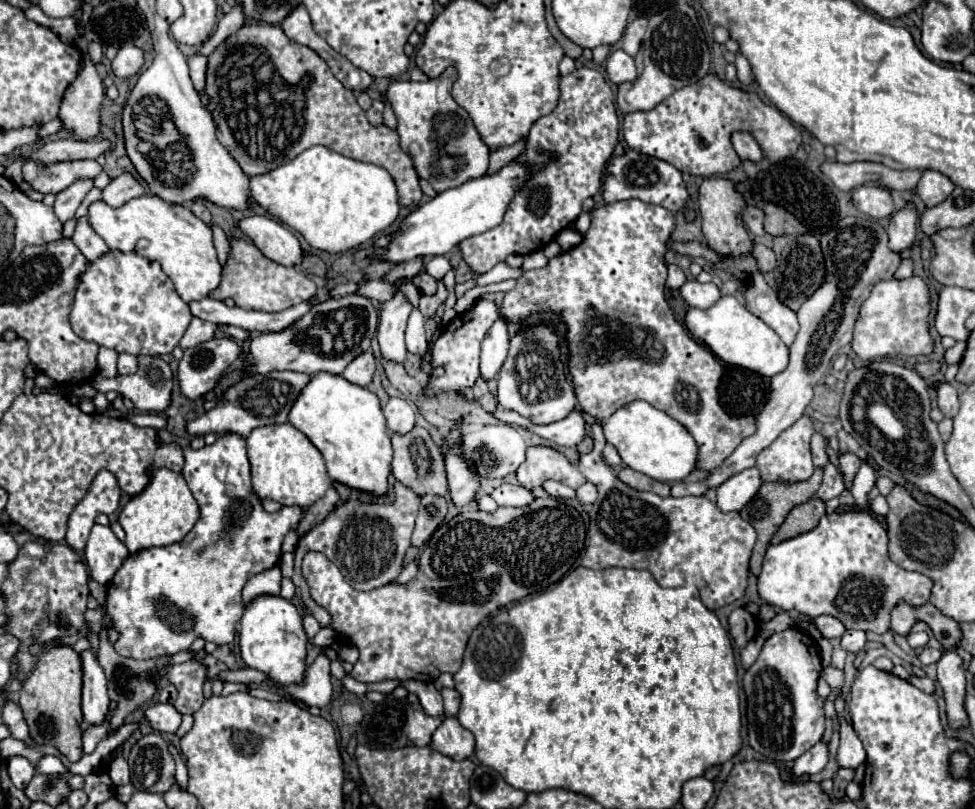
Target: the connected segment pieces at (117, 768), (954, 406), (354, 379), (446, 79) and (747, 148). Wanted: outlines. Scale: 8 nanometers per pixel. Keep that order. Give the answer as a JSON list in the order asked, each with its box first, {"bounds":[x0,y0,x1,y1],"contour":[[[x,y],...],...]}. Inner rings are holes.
[{"bounds":[109,757,129,787],"contour":[[[117,757],[111,765],[109,765],[109,775],[111,781],[119,787],[119,785],[127,785],[129,783],[129,765],[123,757]]]},{"bounds":[937,383,959,417],"contour":[[[943,383],[937,389],[937,405],[945,417],[955,417],[959,411],[959,401],[957,401],[957,391],[951,383]]]},{"bounds":[343,351,375,387],"contour":[[[365,351],[361,353],[359,357],[355,357],[347,369],[343,371],[343,377],[353,383],[353,385],[359,385],[359,387],[367,387],[373,379],[373,373],[375,373],[375,359],[373,359],[373,353],[371,351]]]},{"bounds":[387,67,489,193],"contour":[[[449,67],[441,77],[429,79],[425,83],[393,81],[389,91],[387,91],[387,99],[391,101],[393,111],[397,115],[397,121],[399,121],[397,133],[401,137],[401,149],[405,153],[409,153],[409,145],[415,143],[419,147],[419,151],[415,155],[411,155],[415,171],[419,173],[419,177],[427,179],[437,193],[443,193],[443,191],[457,187],[469,179],[485,175],[485,165],[489,165],[489,147],[483,143],[479,131],[475,131],[475,123],[467,115],[467,111],[463,107],[459,107],[455,103],[455,99],[451,97],[451,85],[455,79],[457,79],[457,71],[455,71],[455,67]]]},{"bounds":[731,133,763,163],"contour":[[[733,133],[731,137],[733,141],[733,147],[737,151],[737,155],[743,159],[743,161],[755,161],[759,163],[763,159],[763,153],[759,149],[759,145],[755,143],[755,139],[749,135],[749,133]]]}]

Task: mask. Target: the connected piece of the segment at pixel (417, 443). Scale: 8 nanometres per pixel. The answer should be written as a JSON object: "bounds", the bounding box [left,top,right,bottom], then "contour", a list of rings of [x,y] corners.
{"bounds":[393,427,447,497],"contour":[[[413,427],[407,435],[393,435],[393,475],[399,483],[415,491],[419,497],[423,495],[447,495],[447,479],[445,479],[445,465],[443,453],[439,445],[433,443],[429,433],[423,427]]]}

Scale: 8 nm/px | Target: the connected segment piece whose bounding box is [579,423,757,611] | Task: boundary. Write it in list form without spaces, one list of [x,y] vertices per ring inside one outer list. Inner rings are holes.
[[[599,423],[591,425],[593,433],[593,451],[587,455],[581,455],[579,459],[579,471],[591,481],[599,497],[593,503],[593,509],[589,513],[589,533],[587,533],[587,547],[581,557],[581,565],[589,569],[607,569],[607,567],[629,567],[629,569],[647,569],[655,581],[661,587],[681,587],[685,583],[693,583],[699,593],[701,601],[707,609],[715,611],[719,607],[725,607],[745,595],[747,589],[747,577],[749,577],[749,557],[751,549],[755,545],[757,533],[755,529],[739,517],[739,513],[721,513],[713,501],[707,497],[659,497],[655,493],[635,491],[623,481],[617,479],[613,469],[603,459],[603,447],[605,437]]]

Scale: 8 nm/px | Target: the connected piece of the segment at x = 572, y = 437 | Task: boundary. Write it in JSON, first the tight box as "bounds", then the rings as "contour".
{"bounds":[535,411,585,447],"contour":[[[573,411],[551,425],[535,425],[535,435],[561,447],[575,447],[585,437],[585,421],[579,411]]]}

